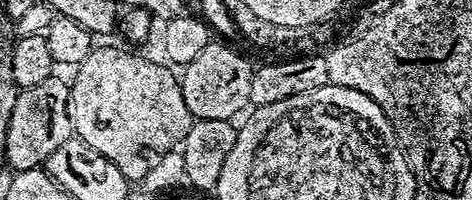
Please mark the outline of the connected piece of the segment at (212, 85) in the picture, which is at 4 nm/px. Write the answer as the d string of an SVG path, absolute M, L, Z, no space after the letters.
M210 40L207 48L180 71L179 81L183 101L194 119L228 122L236 119L236 114L248 104L253 94L253 66L239 51Z

